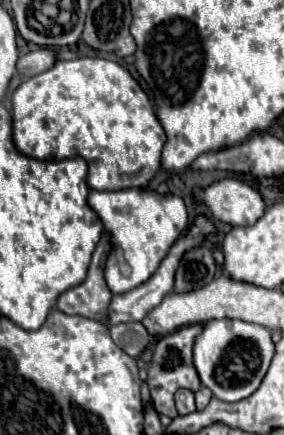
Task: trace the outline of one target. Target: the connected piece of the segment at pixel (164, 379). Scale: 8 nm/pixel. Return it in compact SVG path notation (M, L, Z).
M198 324L184 326L184 328L176 330L174 334L166 334L158 340L154 354L152 354L152 360L148 362L148 388L152 394L154 410L158 414L166 414L170 418L176 418L178 416L176 404L174 404L176 390L180 390L180 388L186 388L190 392L200 390L200 378L198 378L194 364L192 364L192 344L194 344L194 338L200 334L200 330L202 330L202 326L198 326Z

